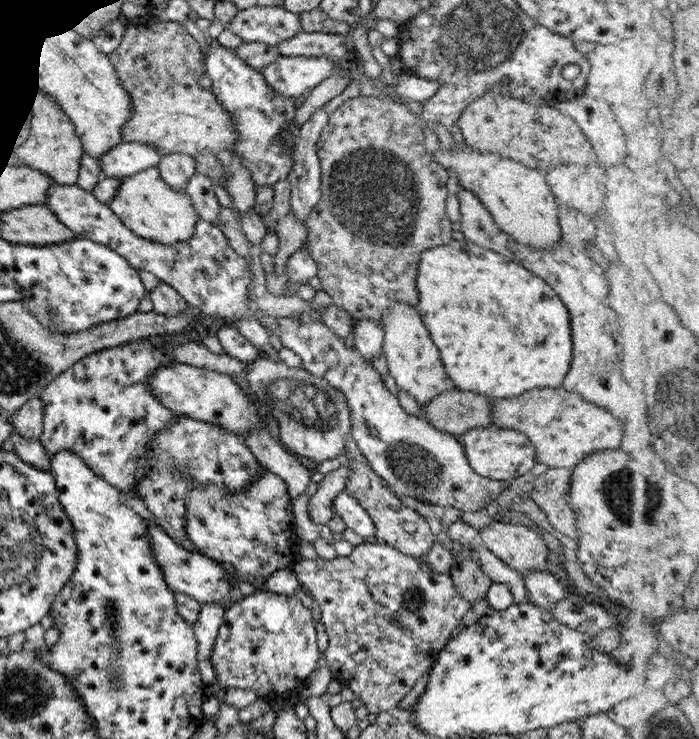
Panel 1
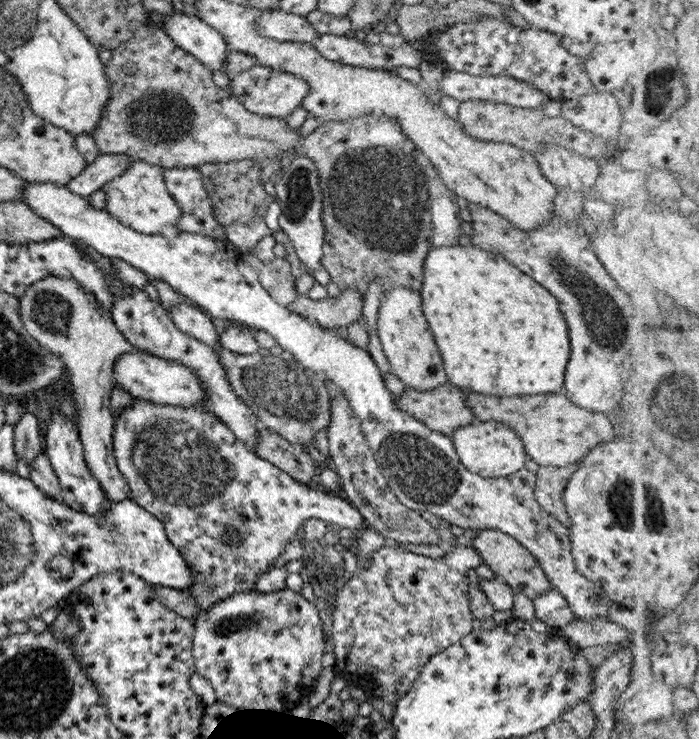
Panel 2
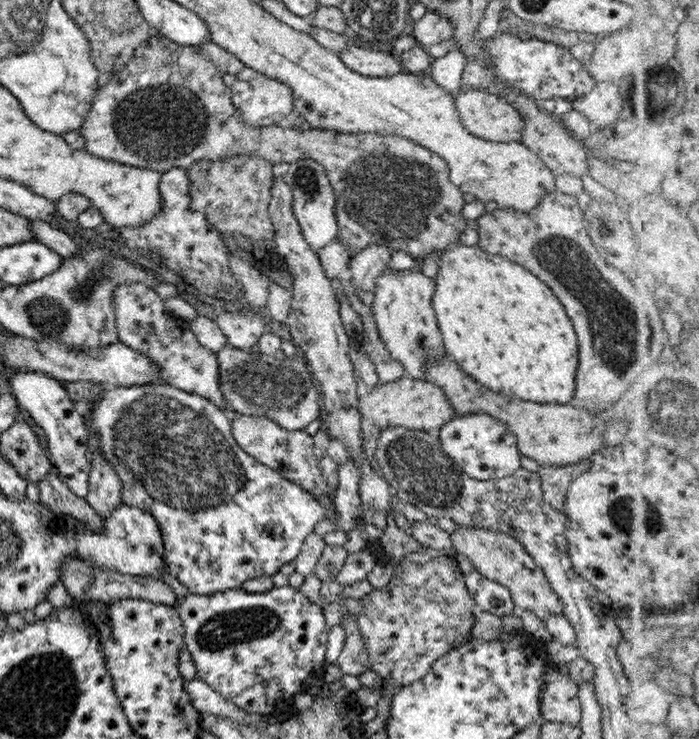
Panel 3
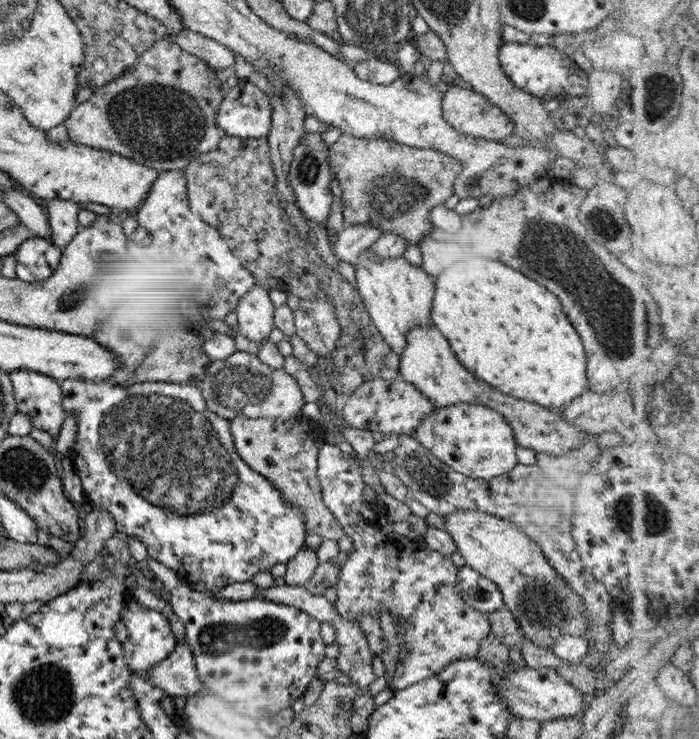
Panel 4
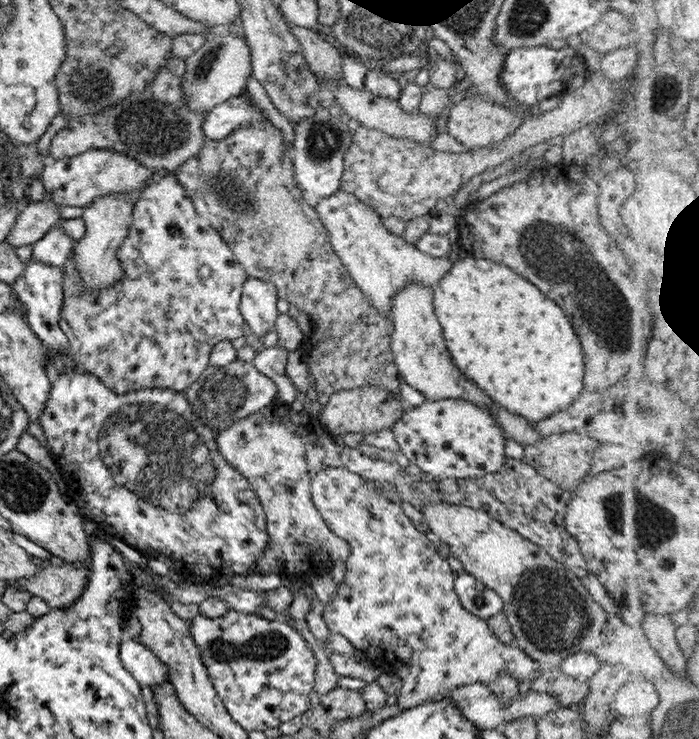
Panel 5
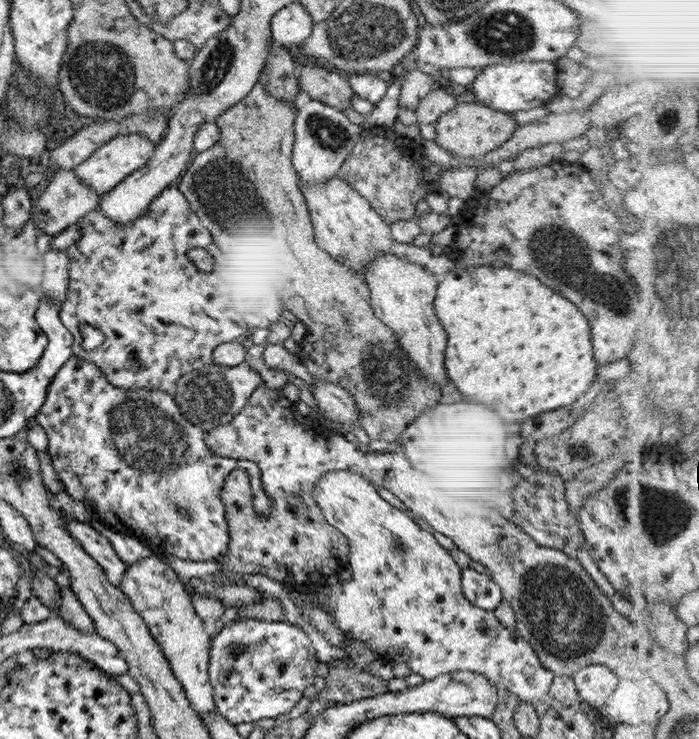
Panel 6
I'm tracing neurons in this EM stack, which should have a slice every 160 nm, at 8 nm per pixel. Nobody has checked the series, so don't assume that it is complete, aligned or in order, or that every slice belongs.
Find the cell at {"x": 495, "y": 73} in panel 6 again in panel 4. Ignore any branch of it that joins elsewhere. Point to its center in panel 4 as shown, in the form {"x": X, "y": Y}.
{"x": 548, "y": 74}

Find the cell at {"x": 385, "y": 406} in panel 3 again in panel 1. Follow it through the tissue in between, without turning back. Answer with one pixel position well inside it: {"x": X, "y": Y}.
{"x": 454, "y": 413}

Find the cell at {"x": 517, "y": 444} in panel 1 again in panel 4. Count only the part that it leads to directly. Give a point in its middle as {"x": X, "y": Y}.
{"x": 473, "y": 440}

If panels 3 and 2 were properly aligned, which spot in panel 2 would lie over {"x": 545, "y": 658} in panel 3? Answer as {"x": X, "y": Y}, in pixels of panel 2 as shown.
{"x": 546, "y": 657}

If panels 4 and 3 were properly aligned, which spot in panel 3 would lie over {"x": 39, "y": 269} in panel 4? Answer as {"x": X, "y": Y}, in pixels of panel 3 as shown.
{"x": 34, "y": 274}

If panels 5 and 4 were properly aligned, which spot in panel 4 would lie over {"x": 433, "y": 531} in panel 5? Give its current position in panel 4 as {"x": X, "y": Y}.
{"x": 436, "y": 527}

